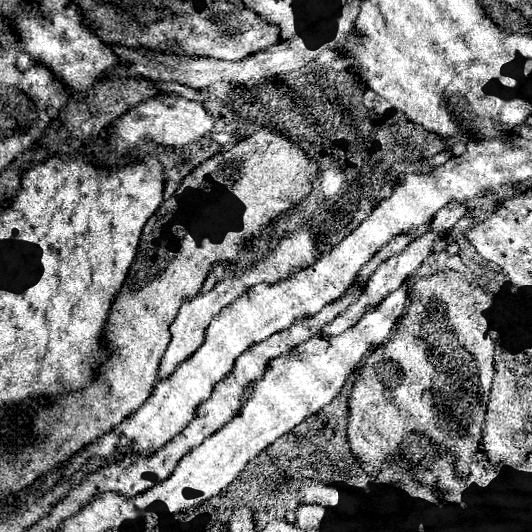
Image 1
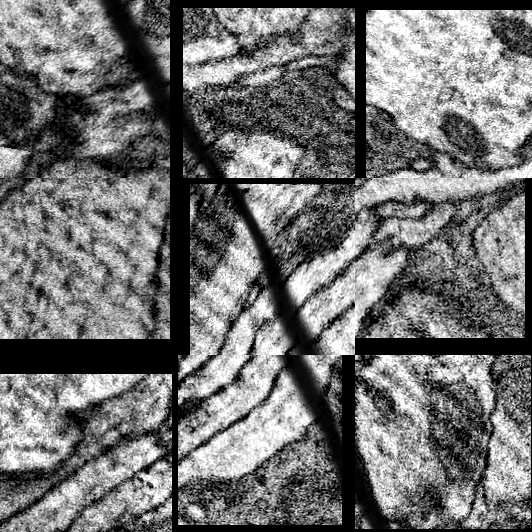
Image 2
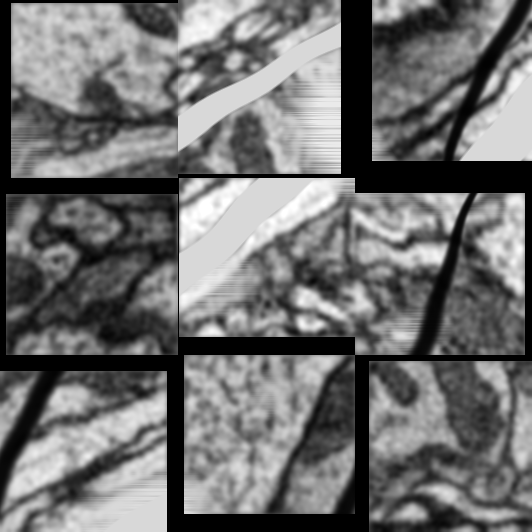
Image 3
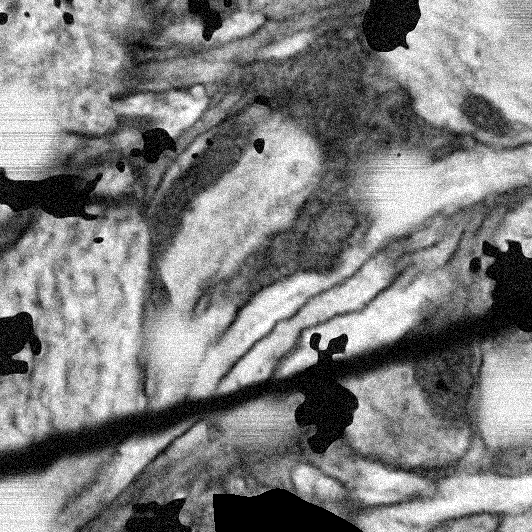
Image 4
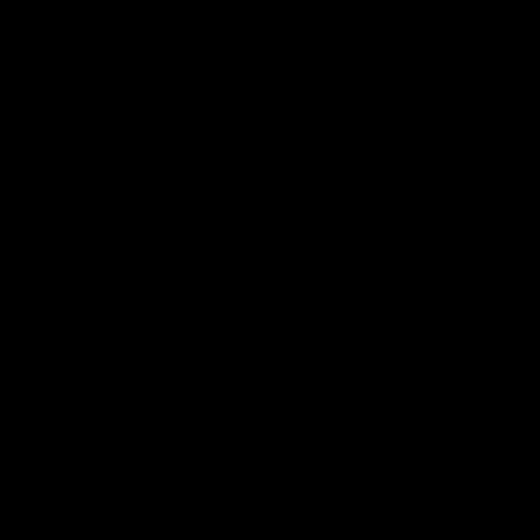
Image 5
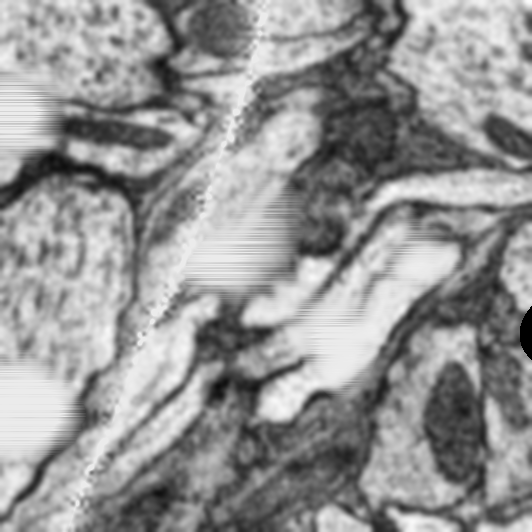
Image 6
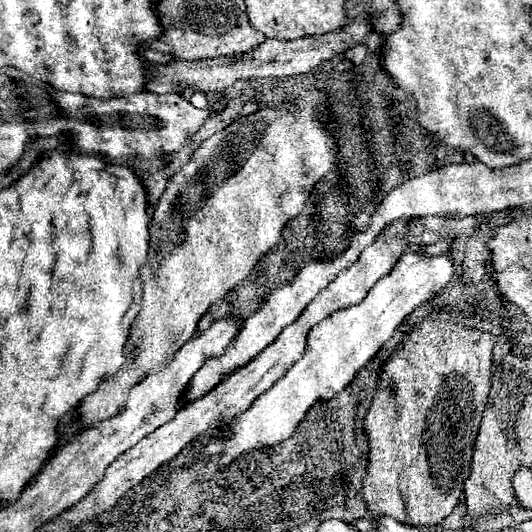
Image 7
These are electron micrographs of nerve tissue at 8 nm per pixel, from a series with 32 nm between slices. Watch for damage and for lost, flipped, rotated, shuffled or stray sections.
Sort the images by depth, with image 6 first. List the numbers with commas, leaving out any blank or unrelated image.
6, 7, 4, 2, 1, 3

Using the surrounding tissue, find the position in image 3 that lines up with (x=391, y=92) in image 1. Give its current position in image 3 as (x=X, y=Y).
(x=26, y=82)

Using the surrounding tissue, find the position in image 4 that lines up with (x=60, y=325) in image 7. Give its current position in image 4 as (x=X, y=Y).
(x=84, y=376)

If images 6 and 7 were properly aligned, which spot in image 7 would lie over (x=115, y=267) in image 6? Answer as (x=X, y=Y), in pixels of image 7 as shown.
(x=125, y=268)

